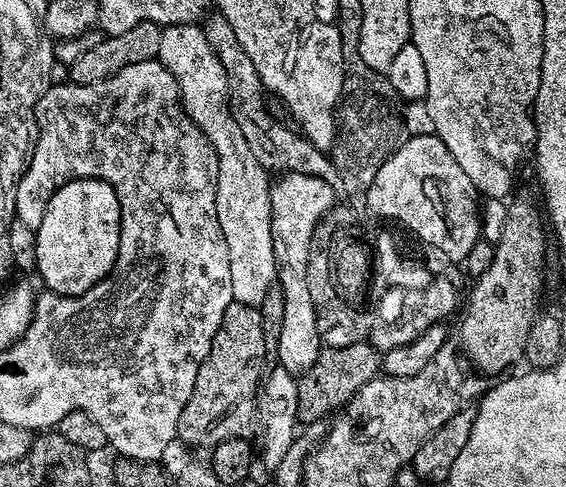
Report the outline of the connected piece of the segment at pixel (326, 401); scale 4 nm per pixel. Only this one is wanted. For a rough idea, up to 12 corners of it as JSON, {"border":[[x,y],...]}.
{"border":[[369,341],[325,347],[297,379],[308,424],[344,408],[378,378]]}

